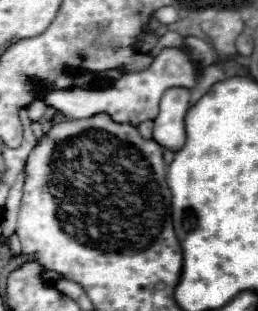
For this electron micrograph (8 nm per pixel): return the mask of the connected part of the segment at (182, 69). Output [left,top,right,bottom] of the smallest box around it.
[36,47,198,127]

